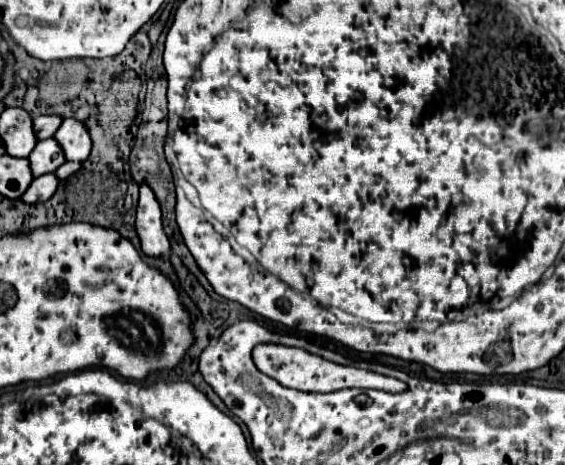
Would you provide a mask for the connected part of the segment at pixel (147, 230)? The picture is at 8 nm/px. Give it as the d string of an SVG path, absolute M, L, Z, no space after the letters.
M147 182L141 184L139 204L137 204L137 234L141 238L141 248L149 256L159 256L169 252L169 238L163 232L161 208Z

